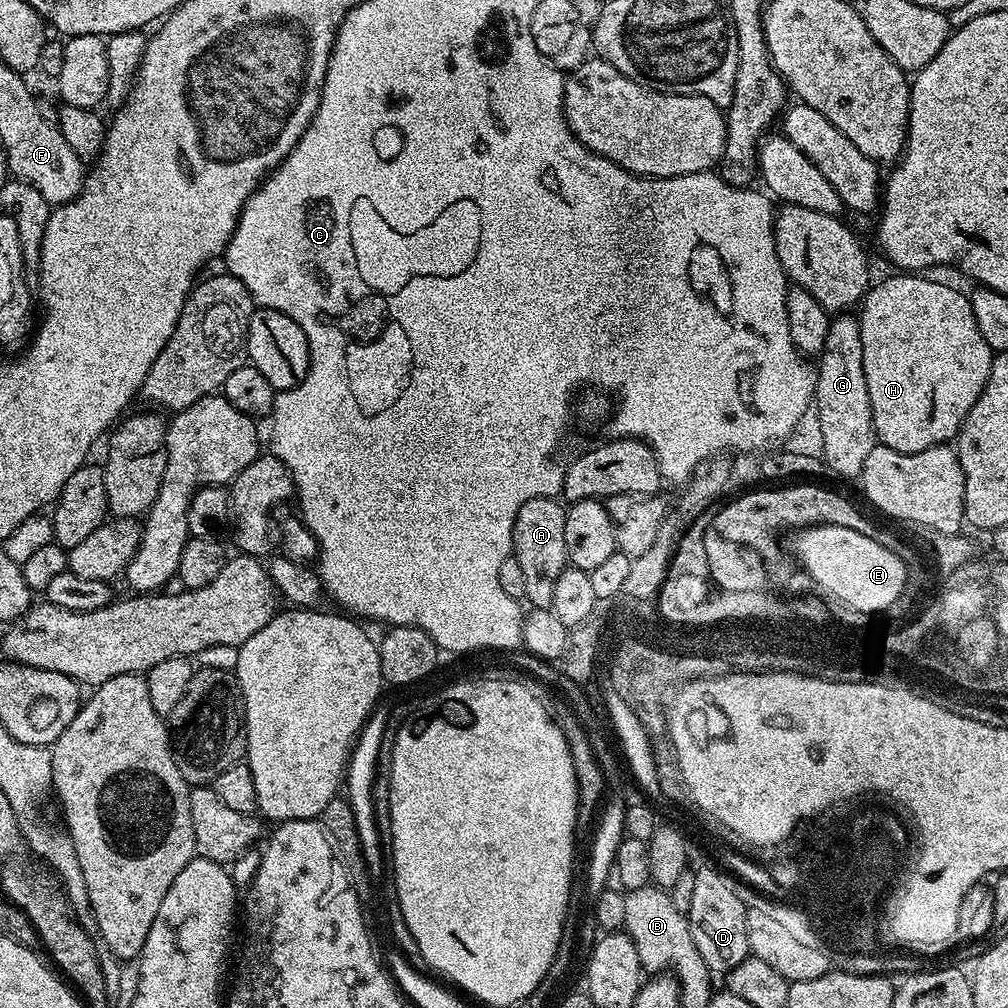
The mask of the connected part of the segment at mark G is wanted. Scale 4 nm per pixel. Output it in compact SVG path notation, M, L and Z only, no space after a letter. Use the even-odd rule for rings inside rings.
M840 314L832 320L830 330L826 334L826 346L822 346L818 357L820 365L816 368L816 420L820 423L820 444L824 447L822 459L827 465L829 473L837 472L840 476L859 477L862 466L866 466L866 454L870 454L870 450L876 447L878 441L876 431L874 430L874 418L872 417L872 407L870 406L870 390L866 390L866 370L862 366L862 338L860 337L860 322L855 315Z

